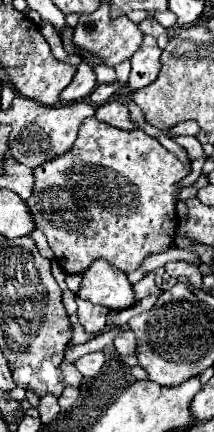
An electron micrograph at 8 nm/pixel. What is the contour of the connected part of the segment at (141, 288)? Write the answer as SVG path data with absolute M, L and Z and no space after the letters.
M148 274L148 276L144 276L138 284L134 284L136 300L142 300L144 296L148 296L148 294L152 294L152 292L156 292L156 290L158 290L158 286L154 284L154 274Z

